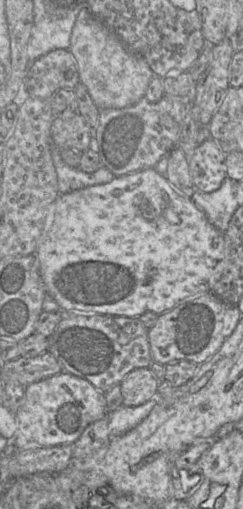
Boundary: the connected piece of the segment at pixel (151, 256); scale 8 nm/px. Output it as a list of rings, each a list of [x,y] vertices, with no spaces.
[[[147,168],[126,175],[115,176],[109,183],[88,186],[66,194],[59,194],[56,201],[50,205],[46,229],[35,255],[39,261],[47,294],[54,298],[63,311],[95,312],[126,317],[139,317],[145,312],[154,312],[160,315],[187,299],[205,292],[211,292],[224,270],[224,233],[216,229],[208,221],[204,212],[194,204],[192,199],[179,193],[165,176],[159,174],[154,168]]]

